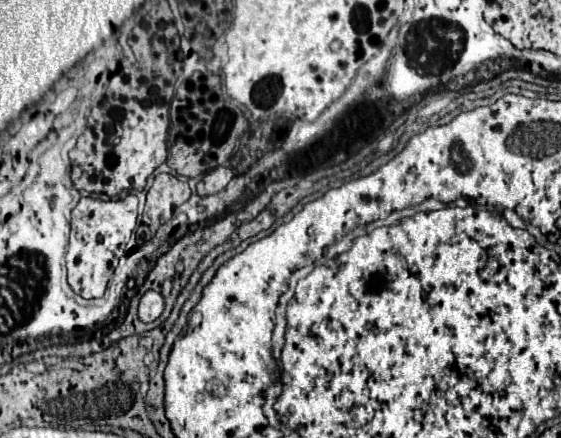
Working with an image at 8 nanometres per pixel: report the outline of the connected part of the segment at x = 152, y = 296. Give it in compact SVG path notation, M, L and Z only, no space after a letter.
M146 291L146 293L140 297L138 319L144 321L144 323L156 321L156 319L162 315L162 309L164 309L164 299L162 299L162 295L156 293L156 291Z

